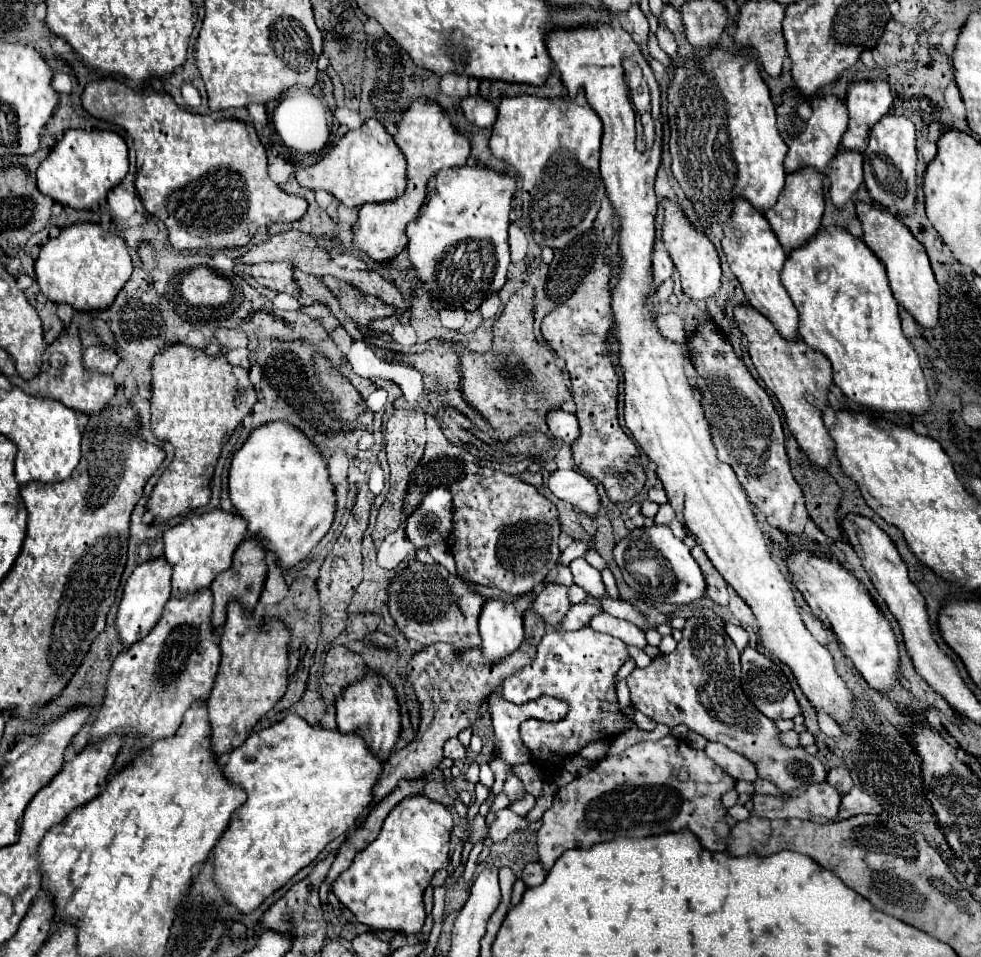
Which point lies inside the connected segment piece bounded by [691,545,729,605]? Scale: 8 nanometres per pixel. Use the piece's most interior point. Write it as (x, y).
(716, 587)

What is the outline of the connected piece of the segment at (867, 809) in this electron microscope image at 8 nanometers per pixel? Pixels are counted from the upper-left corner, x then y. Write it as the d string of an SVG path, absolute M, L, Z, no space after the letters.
M853 787L847 795L843 795L841 801L841 809L839 809L839 819L847 819L847 817L855 817L861 813L881 813L881 805L867 793L863 793L861 789Z

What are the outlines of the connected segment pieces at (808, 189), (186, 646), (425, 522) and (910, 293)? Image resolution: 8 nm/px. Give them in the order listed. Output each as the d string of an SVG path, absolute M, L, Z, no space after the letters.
M805 167L803 171L789 173L777 203L769 211L765 211L765 217L771 223L775 235L779 237L779 243L783 245L785 253L789 253L795 247L801 247L821 227L821 217L823 217L823 175L819 171L815 171L813 167Z
M209 589L173 597L167 601L159 623L147 637L133 643L115 659L107 681L107 695L99 717L91 727L89 743L103 741L113 729L133 729L139 747L147 749L153 741L173 735L185 711L195 701L205 701L213 689L221 649L211 625L213 593Z
M435 487L423 497L419 507L407 517L405 527L405 535L415 549L429 549L449 539L453 533L451 509L453 499L447 487Z
M857 203L857 217L863 223L863 241L875 251L875 255L887 265L887 277L893 291L893 297L915 317L925 329L935 327L937 309L939 309L939 285L933 277L929 257L925 247L913 237L909 227L901 223L889 209L883 209L875 203Z

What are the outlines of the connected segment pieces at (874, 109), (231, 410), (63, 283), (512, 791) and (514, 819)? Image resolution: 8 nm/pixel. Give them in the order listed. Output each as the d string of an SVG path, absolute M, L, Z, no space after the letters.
M885 79L853 81L845 97L849 109L849 127L841 139L843 147L865 151L871 127L891 111L893 97Z
M181 343L155 355L151 385L151 427L161 441L173 443L175 457L153 487L147 509L155 513L157 521L167 521L209 503L209 483L221 449L243 417L251 413L257 393L249 381L249 371L231 365L225 353L209 355Z
M73 223L63 227L59 237L49 239L35 261L41 293L53 303L67 303L77 311L107 309L123 283L131 277L133 265L127 243L121 235L103 231L99 223Z
M509 771L509 777L507 777L507 781L505 781L505 789L503 789L503 793L505 793L511 801L517 801L517 799L521 799L521 797L525 795L523 785L521 785L521 781L513 775L513 771Z
M503 809L497 813L497 821L489 827L489 837L493 841L503 841L507 835L511 835L513 831L521 831L527 829L527 817L519 817L509 809Z

